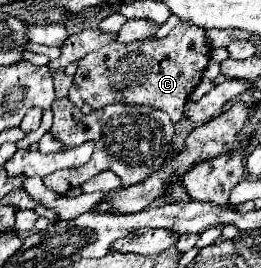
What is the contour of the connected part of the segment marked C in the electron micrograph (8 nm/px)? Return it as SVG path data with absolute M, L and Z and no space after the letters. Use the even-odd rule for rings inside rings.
M184 21L162 39L146 39L126 45L114 41L78 61L68 97L82 113L90 113L112 103L148 105L166 111L170 119L178 123L190 91L202 79L210 59L208 55L210 47L206 43L206 31L194 25L184 25Z

